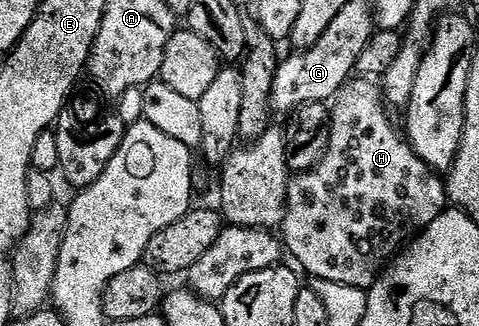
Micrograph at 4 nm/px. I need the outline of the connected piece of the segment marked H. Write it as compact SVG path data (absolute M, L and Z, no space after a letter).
M354 78L346 83L338 91L337 96L332 101L332 115L330 117L330 141L328 150L324 158L312 170L299 172L291 175L290 185L286 191L286 217L283 218L280 225L280 236L284 241L284 248L287 253L290 252L298 259L297 267L303 273L307 272L307 277L316 280L327 280L328 282L344 282L344 286L356 286L357 288L369 289L379 276L382 275L387 264L402 251L404 245L413 240L418 233L422 232L448 207L448 197L446 195L446 185L443 177L434 169L429 168L417 154L412 150L409 139L394 125L394 120L390 117L391 109L388 107L388 101L379 85L370 78Z

